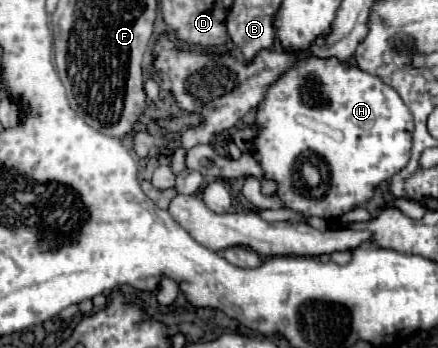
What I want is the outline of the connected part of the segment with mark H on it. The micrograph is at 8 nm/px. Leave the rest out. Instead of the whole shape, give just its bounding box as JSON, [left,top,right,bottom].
[255,58,413,220]

